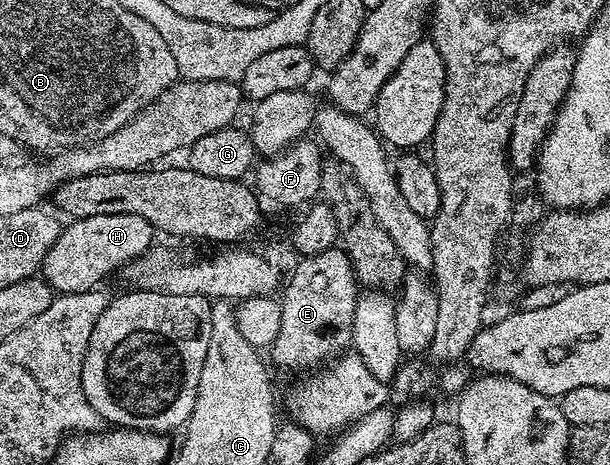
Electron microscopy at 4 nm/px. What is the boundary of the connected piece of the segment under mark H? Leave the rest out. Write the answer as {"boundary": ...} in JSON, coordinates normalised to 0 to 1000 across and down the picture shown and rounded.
{"boundary":[[[154,460],[154,469],[134,469],[118,473],[100,488],[89,529],[75,546],[69,570],[69,591],[79,604],[87,630],[103,632],[108,628],[149,628],[184,583],[202,578],[215,559],[225,559],[241,533],[251,531],[252,495],[239,469],[226,469],[226,460]]]}

